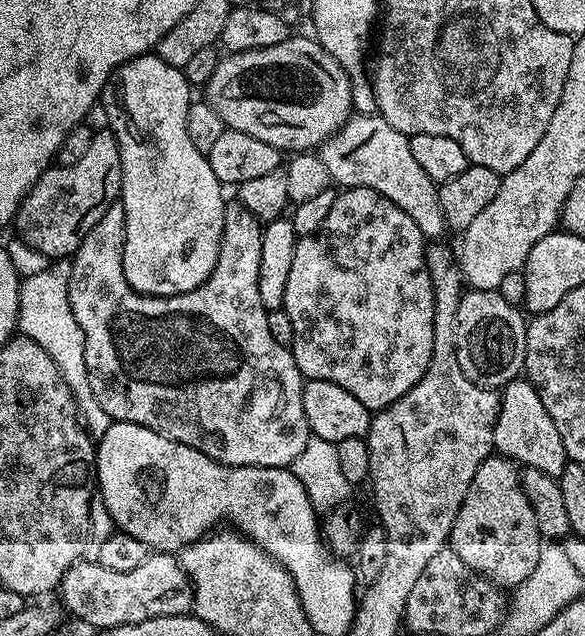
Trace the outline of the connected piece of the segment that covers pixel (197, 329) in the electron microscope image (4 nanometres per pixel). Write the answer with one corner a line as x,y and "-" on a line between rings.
117,201
112,203
110,209
103,214
101,221
98,221
94,228
83,239
82,245
78,245
75,255
71,256
72,272
70,273
70,309
74,309
74,317
78,321
78,325
84,334
86,341
86,373
90,377
90,389
94,393
94,401
98,401
98,405
102,405
102,409
106,409
108,416
117,423
133,423
134,425
142,425
146,429
154,429
154,433
162,433
162,437
170,437
174,441
178,441
182,445
190,445
194,449
198,449
202,453
206,453
206,457
210,457
214,461
224,464
226,467
287,467
291,468
292,462
298,457
298,453
302,453
302,449
306,449
306,441
310,437
308,422
306,421
306,413
302,409
302,389
305,380
300,374
298,365
294,361
291,350
289,348
278,345
278,341
274,341
274,337
270,337
270,325
268,324
268,310
262,305
262,296
258,294
258,269
262,266
262,233
264,232
260,220
255,219
245,207
239,205
228,205
224,209
224,239
220,242
220,256
214,265
214,269
210,273
210,277
202,285
198,285
198,289
194,289
190,293
182,293
181,295
171,295
169,299
163,299
157,295
143,295
138,293
127,281
126,273
122,269
122,249
124,248
124,204

